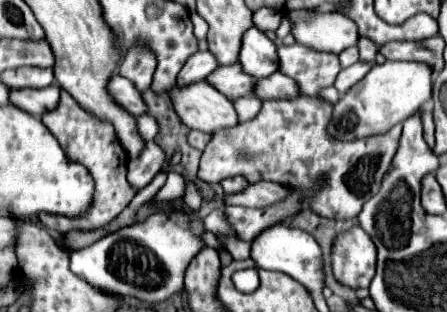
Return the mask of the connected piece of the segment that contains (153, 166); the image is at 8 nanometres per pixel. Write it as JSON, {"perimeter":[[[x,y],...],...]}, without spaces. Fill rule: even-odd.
{"perimeter":[[[148,141],[140,155],[128,161],[128,183],[136,189],[146,187],[152,181],[152,177],[158,171],[162,171],[164,163],[166,163],[164,151],[154,141]]]}

